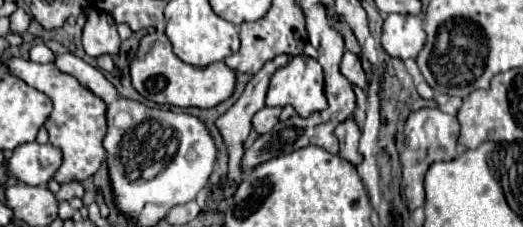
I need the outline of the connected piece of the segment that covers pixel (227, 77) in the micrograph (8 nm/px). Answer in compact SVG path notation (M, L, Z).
M151 30L141 38L137 56L131 62L131 82L133 88L143 98L157 104L173 104L181 108L189 108L189 106L213 108L233 94L235 72L227 68L223 62L215 62L205 68L195 68L191 64L185 64L173 54L167 36L157 30Z

